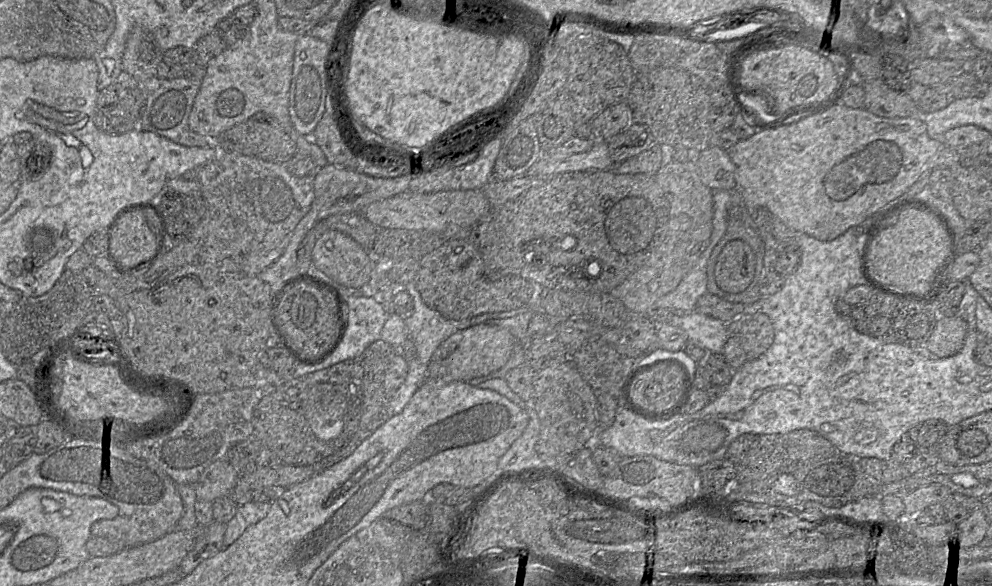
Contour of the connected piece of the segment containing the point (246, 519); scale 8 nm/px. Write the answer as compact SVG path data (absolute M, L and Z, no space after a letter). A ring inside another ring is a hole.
M248 502L238 505L234 517L226 524L223 548L234 543L249 526L263 519L270 508L271 503L268 502Z

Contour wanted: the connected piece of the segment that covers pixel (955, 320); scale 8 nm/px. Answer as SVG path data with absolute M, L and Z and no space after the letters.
M939 317L926 341L926 347L938 358L949 357L961 350L966 334L967 323L961 317Z

